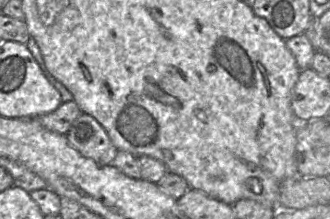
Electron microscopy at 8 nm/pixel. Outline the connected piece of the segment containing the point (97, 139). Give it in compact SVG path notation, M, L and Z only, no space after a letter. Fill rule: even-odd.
M86 113L78 116L65 136L82 156L100 165L111 164L118 151L100 123Z

